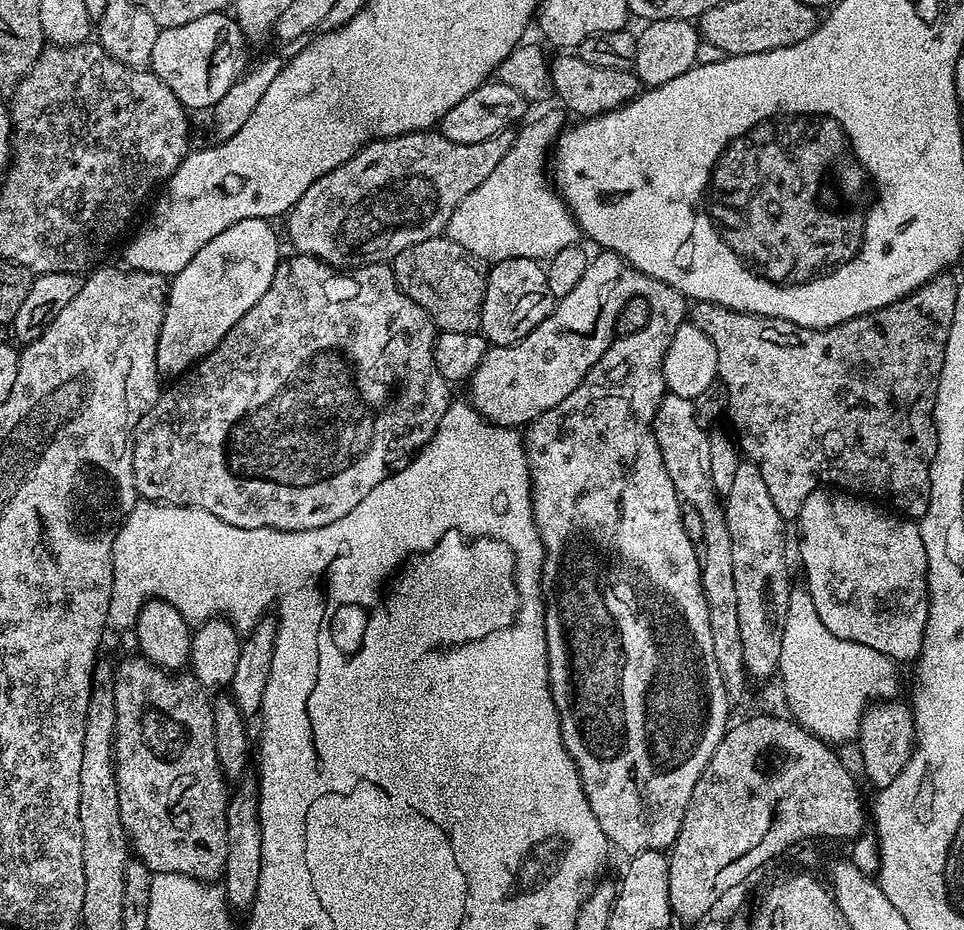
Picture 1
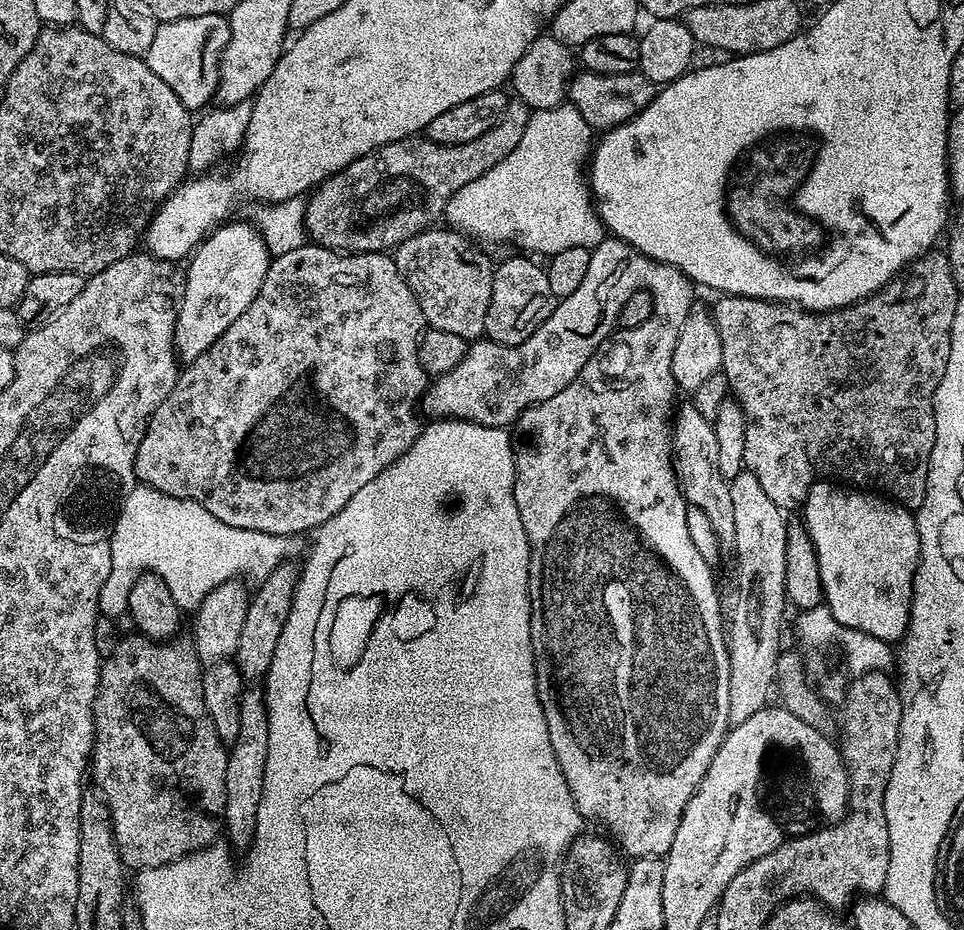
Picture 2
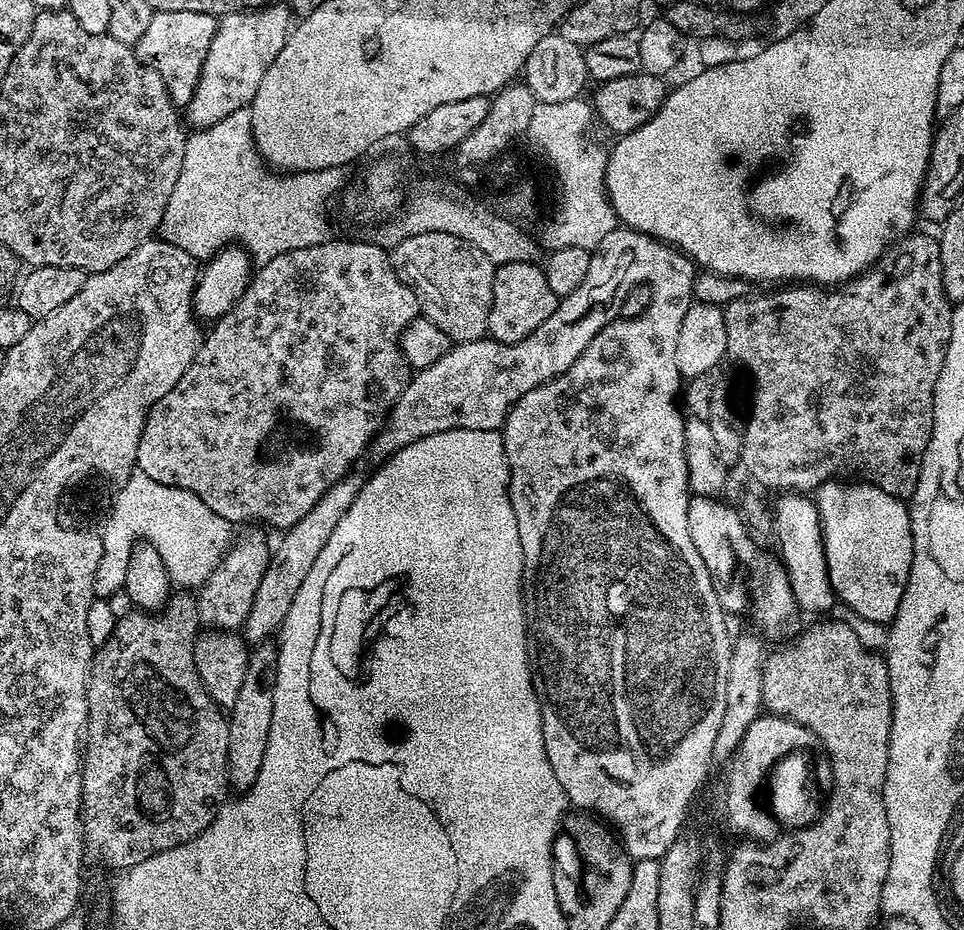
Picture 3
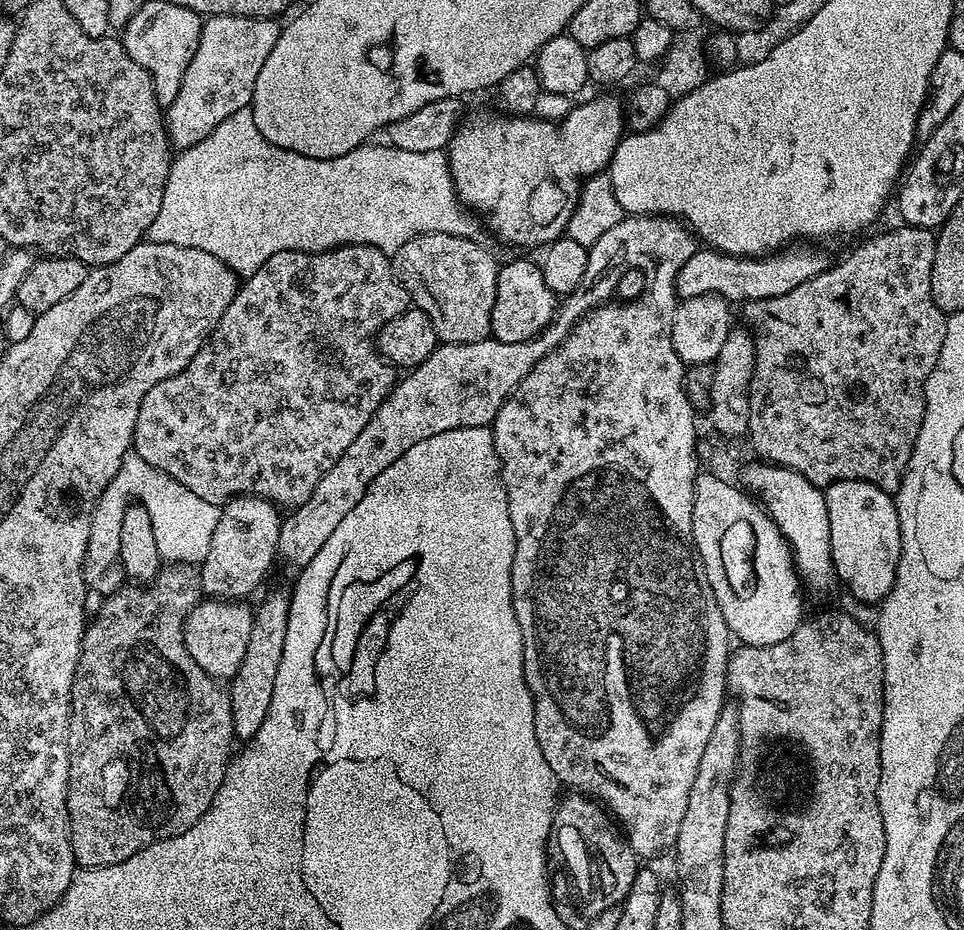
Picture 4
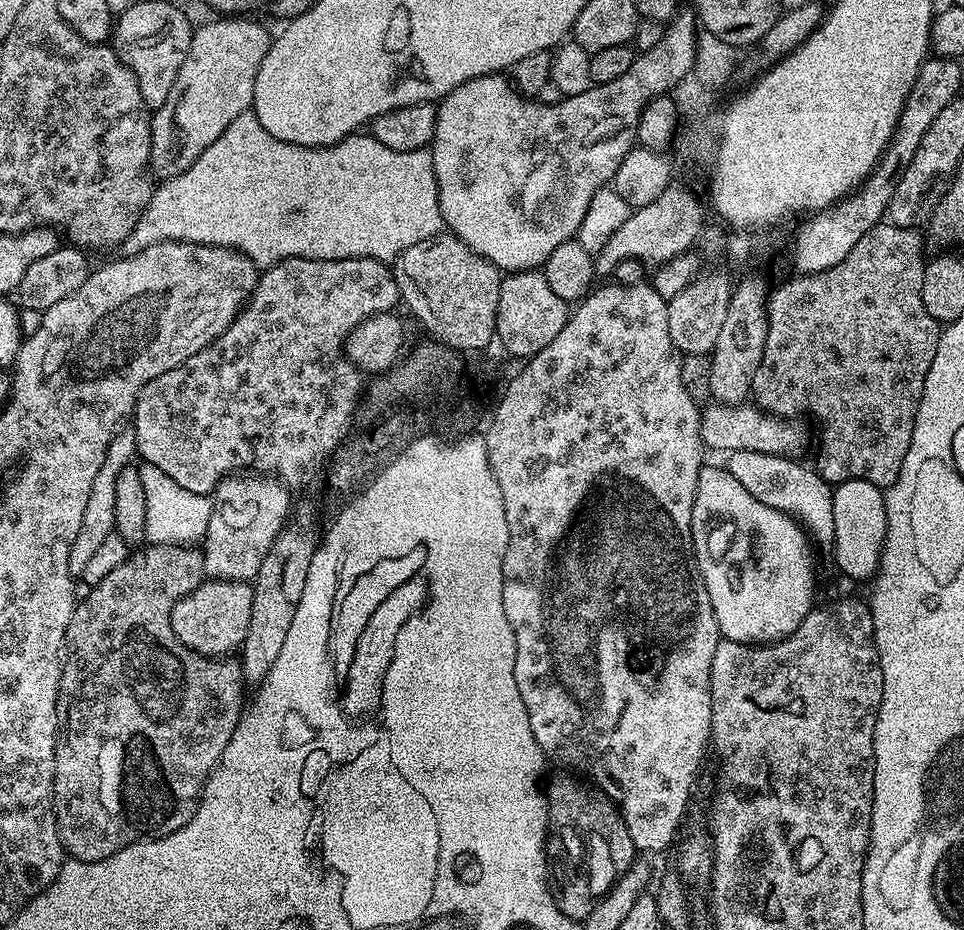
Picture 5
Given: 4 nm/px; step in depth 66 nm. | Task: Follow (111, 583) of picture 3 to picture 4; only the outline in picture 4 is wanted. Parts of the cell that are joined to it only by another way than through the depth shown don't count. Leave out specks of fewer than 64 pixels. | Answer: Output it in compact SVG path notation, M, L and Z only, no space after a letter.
M132 450L124 457L118 474L100 496L100 502L92 515L90 542L84 559L85 569L89 573L104 572L111 564L117 563L122 520L126 510L133 503L132 496L137 496L140 499L137 501L150 514L150 522L154 526L154 538L165 561L195 565L204 561L210 550L212 535L220 521L221 509L217 505L205 502L203 498L198 498L194 490L186 490L182 482L150 466L150 462L146 462L135 450Z

